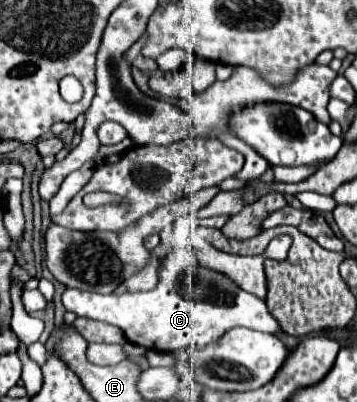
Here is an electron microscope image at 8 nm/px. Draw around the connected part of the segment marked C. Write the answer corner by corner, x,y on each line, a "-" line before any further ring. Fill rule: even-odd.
173,249
159,267
157,287
141,293
87,293
65,289
63,305
77,317
87,317
115,325
123,331
127,341
153,351
185,349
193,343
195,349
219,339
231,327
249,327
263,333
281,331
275,317
267,311
265,301
243,291
239,285
219,271
207,269
187,253

